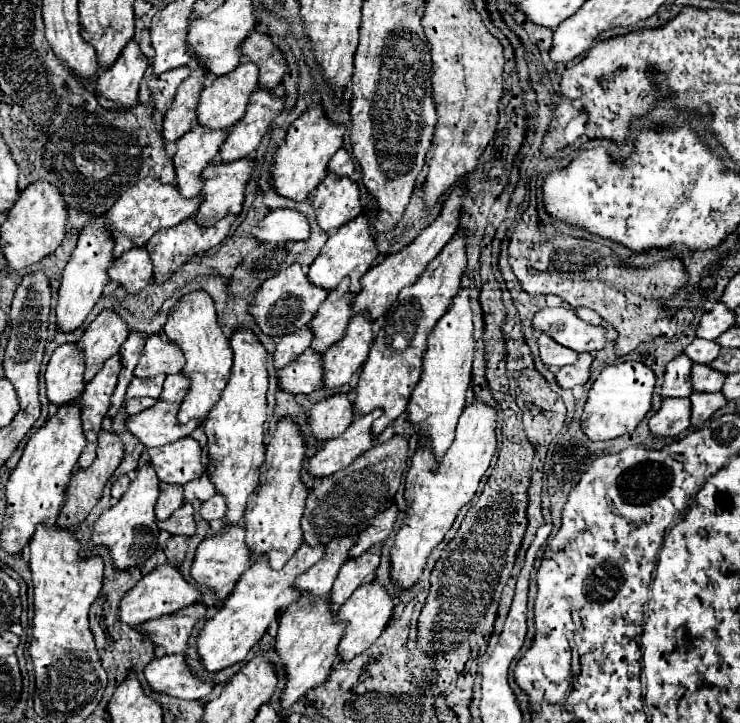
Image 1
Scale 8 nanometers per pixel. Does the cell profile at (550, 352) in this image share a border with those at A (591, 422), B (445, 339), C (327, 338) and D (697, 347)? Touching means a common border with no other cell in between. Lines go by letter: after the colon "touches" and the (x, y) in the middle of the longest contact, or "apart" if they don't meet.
A: apart
B: apart
C: apart
D: apart

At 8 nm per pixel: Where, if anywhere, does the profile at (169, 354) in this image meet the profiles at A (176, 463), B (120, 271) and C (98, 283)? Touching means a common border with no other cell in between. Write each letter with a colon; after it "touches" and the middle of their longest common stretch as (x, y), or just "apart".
A: apart
B: apart
C: apart

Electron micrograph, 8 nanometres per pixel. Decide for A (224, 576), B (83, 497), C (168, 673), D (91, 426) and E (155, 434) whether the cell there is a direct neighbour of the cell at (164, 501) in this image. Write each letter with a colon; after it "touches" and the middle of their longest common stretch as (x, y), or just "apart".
A: apart
B: apart
C: apart
D: apart
E: apart

